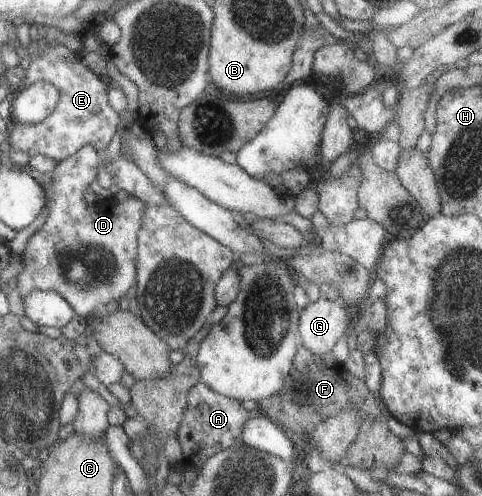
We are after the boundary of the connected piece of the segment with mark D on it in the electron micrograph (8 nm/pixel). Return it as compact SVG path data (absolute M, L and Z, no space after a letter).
M116 138L101 152L97 152L92 144L88 144L73 156L59 161L57 167L51 171L52 183L48 185L48 189L43 187L47 199L47 221L39 231L28 235L28 244L20 255L23 269L16 278L17 290L22 300L34 290L52 290L62 294L78 316L88 318L93 311L103 309L110 301L122 299L128 289L137 283L137 233L142 225L143 203L134 196L129 196L123 204L113 200L88 204L84 200L84 191L98 173L99 166L120 155L121 143Z

